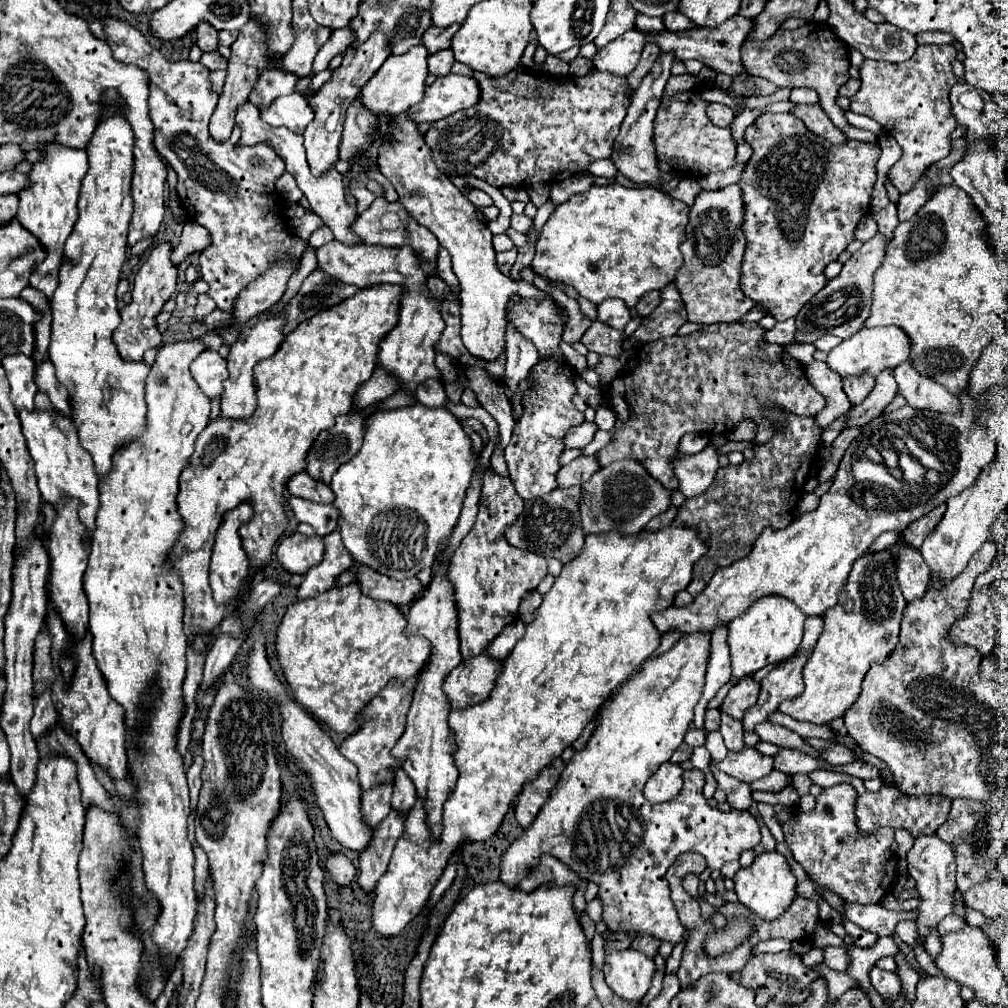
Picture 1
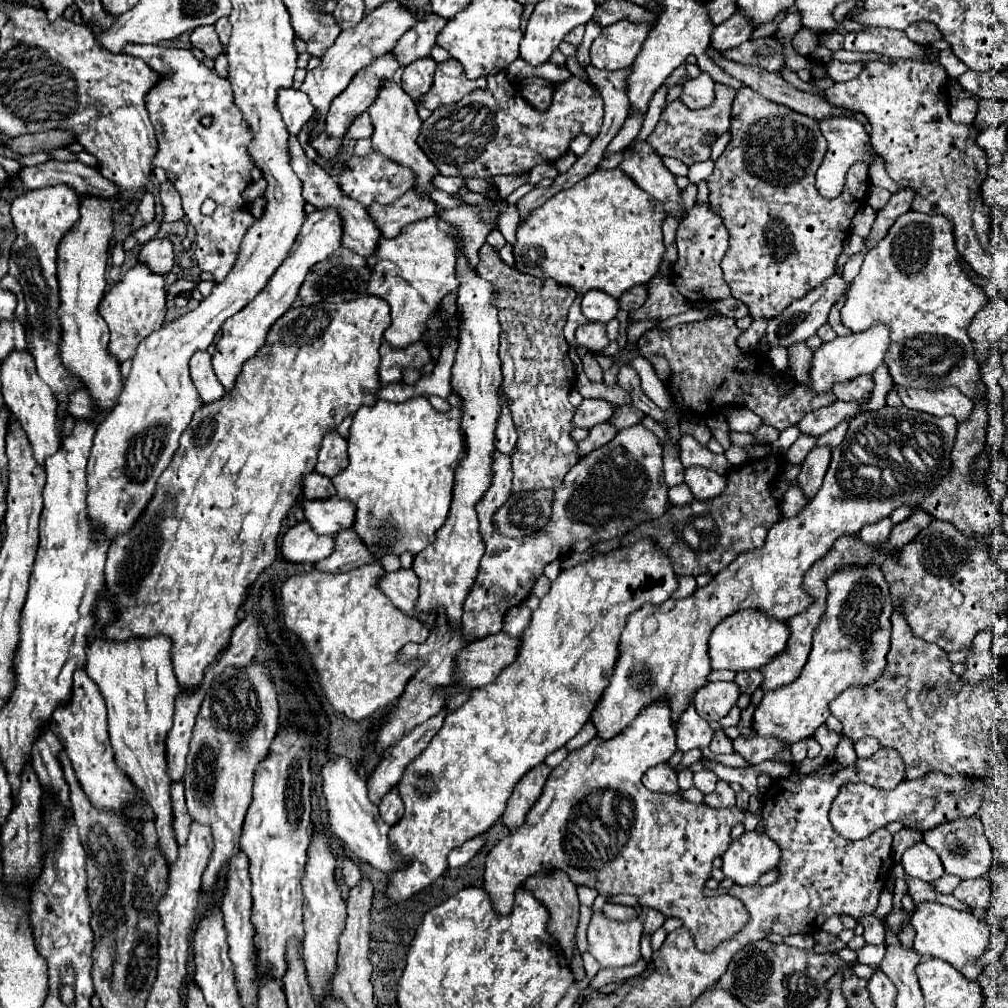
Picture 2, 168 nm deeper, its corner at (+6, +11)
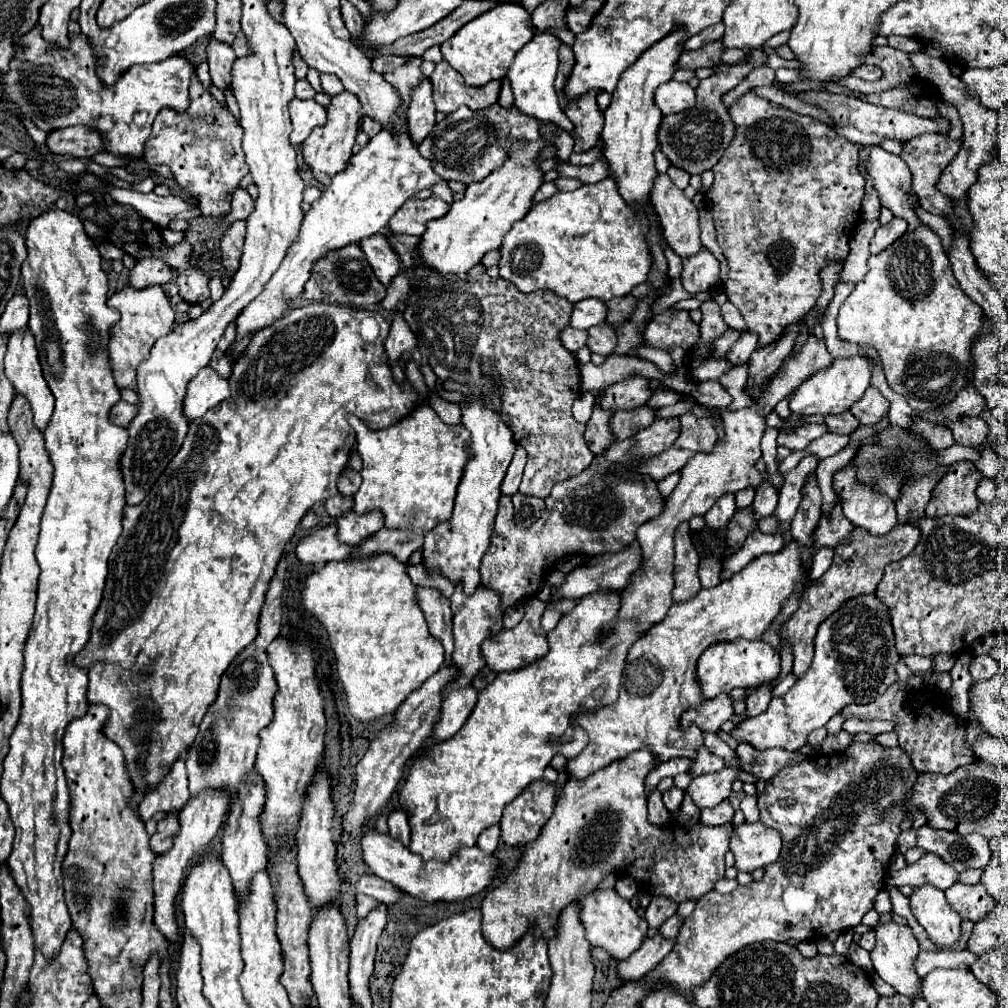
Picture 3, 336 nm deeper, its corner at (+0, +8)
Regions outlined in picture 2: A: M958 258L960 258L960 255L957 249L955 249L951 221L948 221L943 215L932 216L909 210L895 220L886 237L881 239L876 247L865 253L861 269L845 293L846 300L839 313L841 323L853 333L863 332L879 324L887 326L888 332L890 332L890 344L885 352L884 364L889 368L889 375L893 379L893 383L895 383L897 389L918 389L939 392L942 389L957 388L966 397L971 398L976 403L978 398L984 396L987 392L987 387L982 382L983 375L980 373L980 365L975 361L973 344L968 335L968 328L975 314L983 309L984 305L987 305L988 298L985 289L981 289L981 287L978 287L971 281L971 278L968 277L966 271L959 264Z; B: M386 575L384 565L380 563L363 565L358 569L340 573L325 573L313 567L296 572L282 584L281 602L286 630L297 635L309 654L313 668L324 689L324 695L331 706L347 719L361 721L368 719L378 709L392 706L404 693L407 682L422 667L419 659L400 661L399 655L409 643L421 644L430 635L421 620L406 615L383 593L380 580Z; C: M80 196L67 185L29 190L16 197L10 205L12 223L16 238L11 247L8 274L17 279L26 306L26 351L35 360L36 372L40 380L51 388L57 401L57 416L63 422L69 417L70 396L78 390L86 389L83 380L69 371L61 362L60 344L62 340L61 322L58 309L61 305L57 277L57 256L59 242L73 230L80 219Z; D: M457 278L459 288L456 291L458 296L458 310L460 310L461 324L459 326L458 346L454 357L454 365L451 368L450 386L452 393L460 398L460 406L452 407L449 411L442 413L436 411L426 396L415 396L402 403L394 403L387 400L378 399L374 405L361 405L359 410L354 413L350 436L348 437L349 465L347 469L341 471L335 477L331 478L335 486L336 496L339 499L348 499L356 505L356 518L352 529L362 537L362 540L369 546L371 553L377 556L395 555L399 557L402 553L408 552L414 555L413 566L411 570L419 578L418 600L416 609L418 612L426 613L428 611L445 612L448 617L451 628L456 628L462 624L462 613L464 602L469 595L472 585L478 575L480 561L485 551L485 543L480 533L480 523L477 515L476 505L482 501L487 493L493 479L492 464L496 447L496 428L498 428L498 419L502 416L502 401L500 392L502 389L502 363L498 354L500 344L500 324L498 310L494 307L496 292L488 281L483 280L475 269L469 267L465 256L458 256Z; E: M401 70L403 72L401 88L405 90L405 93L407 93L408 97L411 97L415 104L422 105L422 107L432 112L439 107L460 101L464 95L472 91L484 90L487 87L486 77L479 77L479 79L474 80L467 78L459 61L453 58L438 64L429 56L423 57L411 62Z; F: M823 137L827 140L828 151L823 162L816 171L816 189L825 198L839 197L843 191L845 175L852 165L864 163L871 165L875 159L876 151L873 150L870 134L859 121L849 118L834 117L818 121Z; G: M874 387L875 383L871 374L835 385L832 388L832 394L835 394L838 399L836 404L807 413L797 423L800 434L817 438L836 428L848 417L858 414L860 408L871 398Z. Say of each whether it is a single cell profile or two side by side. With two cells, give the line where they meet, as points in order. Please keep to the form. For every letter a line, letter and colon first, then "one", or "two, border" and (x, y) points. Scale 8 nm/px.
A: one
B: one
C: one
D: two, border (459, 406), (463, 455), (454, 470), (450, 505), (434, 538), (414, 555)
E: two, border (437, 63), (432, 82), (421, 98), (421, 104)
F: one
G: two, border (838, 400), (847, 403), (866, 401)

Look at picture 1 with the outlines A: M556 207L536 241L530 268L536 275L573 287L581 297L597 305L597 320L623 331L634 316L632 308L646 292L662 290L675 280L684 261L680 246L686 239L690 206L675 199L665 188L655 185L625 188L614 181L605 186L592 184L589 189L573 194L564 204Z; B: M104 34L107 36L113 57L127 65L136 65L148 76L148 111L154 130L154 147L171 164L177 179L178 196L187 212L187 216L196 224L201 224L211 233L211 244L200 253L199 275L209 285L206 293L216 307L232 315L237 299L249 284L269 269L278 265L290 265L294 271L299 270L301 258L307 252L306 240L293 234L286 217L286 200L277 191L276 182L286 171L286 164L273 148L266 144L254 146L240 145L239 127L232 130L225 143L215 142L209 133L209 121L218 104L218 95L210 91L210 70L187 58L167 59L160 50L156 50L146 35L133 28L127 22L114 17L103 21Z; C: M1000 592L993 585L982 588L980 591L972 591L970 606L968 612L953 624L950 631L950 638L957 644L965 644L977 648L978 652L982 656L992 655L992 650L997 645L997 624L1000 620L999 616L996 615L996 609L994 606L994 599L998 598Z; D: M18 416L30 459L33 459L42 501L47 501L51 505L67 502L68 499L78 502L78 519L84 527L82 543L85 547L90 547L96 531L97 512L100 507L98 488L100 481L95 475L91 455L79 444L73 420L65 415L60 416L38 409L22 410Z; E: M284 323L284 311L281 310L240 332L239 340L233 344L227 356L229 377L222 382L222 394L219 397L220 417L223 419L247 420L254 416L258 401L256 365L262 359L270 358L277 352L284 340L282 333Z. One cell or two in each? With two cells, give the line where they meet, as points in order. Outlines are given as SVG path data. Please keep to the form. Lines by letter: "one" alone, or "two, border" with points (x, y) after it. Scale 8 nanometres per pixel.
A: two, border (597, 305), (604, 299), (618, 298), (631, 309)
B: one
C: one
D: one
E: one

